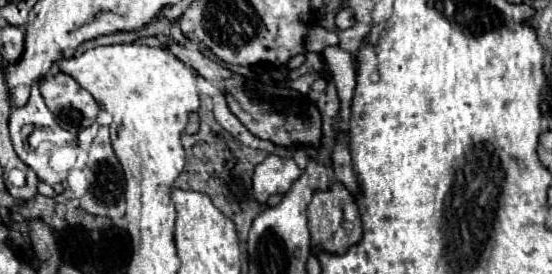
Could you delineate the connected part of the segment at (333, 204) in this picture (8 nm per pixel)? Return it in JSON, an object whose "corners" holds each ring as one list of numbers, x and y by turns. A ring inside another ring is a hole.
{"corners":[[333,183,327,191,315,191,313,201,307,207,309,217,309,231,313,241,313,251,329,251,329,253,345,253,351,245,355,245,361,239,361,217,359,209,353,201,353,195,343,187,343,183],[345,221,353,223,353,229,347,231,343,227]]}

